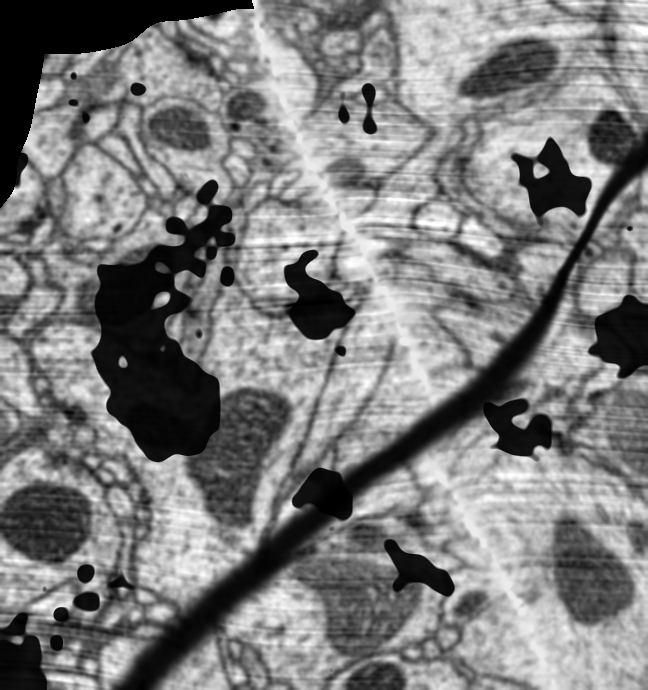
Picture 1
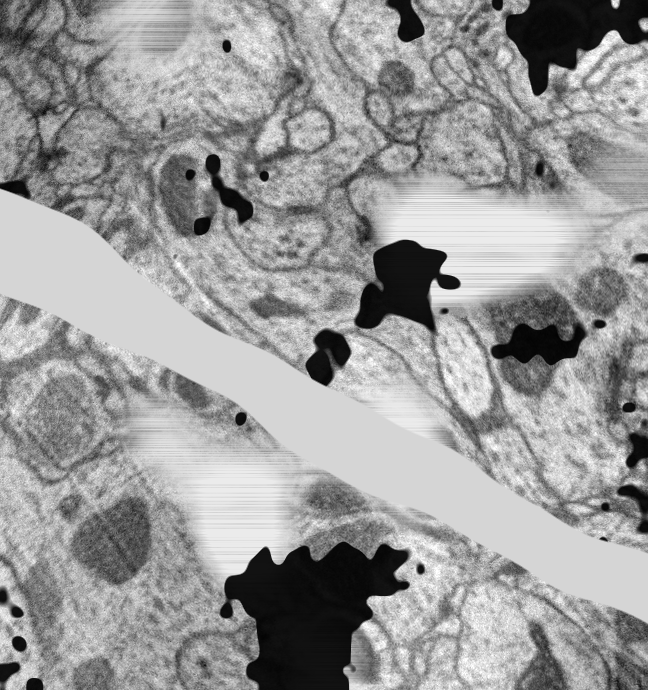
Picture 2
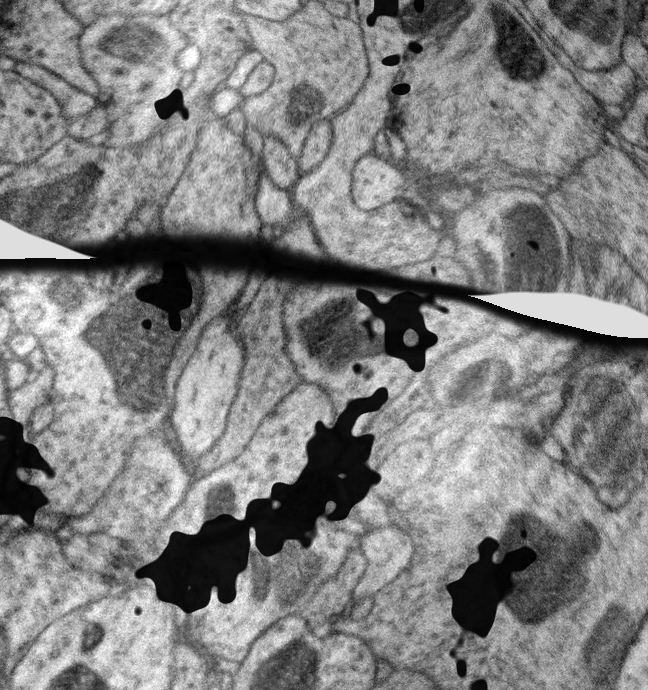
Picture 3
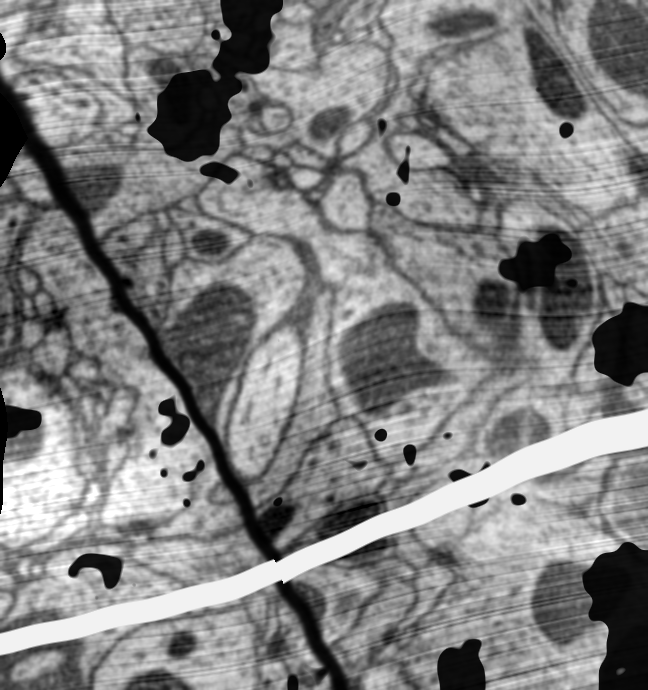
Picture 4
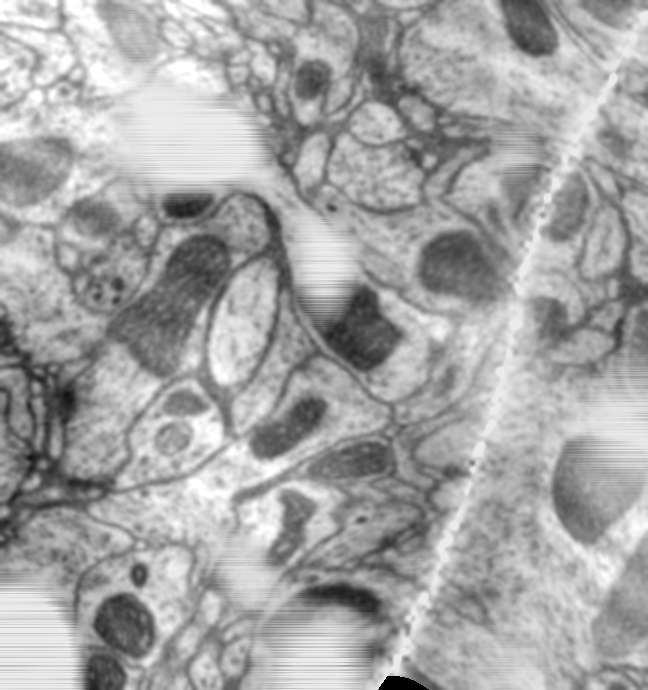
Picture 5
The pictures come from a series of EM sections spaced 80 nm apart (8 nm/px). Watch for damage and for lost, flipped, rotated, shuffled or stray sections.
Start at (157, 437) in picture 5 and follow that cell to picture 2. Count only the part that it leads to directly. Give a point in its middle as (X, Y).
(514, 469)

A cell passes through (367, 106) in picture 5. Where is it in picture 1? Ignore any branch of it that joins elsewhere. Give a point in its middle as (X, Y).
(438, 221)

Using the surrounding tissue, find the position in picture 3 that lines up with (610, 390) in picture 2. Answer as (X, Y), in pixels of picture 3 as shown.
(55, 374)

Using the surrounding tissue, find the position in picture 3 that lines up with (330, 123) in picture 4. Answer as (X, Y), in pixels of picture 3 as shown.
(308, 105)

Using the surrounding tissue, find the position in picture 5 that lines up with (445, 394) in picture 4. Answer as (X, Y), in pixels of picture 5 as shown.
(430, 346)

